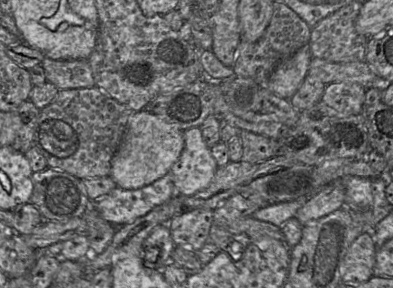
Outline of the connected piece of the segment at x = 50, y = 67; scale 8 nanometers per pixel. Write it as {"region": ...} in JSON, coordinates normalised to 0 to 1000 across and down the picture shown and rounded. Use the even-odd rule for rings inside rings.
{"region":[[[112,198],[104,229],[117,278],[148,313],[242,299],[232,233],[216,205],[135,208]]]}

